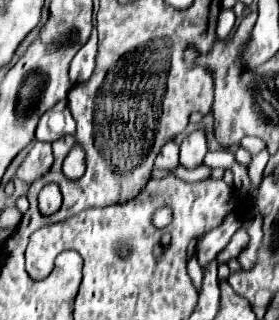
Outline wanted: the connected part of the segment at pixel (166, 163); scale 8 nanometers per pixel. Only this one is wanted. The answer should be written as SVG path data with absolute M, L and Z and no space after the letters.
M174 140L166 142L162 146L162 150L158 152L156 156L156 162L154 162L154 168L156 170L168 170L168 172L174 172L178 166L178 144Z

